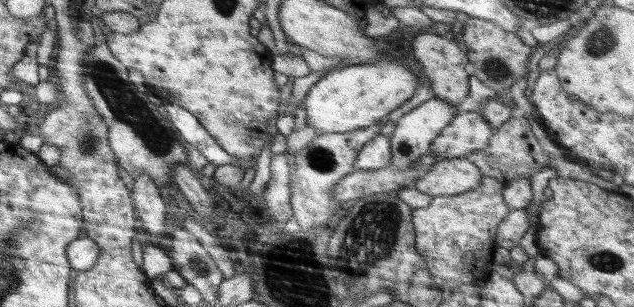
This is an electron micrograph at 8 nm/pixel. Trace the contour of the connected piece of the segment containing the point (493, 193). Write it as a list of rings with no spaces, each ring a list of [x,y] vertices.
[[[483,176],[482,183],[471,192],[457,196],[436,196],[427,208],[412,211],[412,224],[417,225],[417,249],[425,253],[425,263],[433,276],[439,277],[438,289],[447,291],[453,287],[460,287],[466,283],[481,284],[489,278],[489,255],[493,249],[493,237],[497,233],[498,225],[511,211],[503,200],[505,184],[493,177]]]

